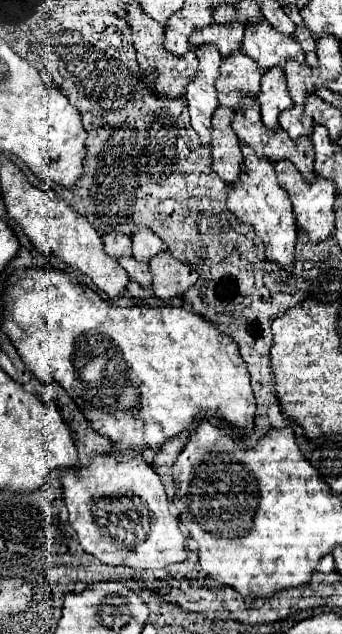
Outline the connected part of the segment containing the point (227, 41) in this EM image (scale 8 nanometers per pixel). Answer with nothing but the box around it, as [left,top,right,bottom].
[189,22,244,58]

